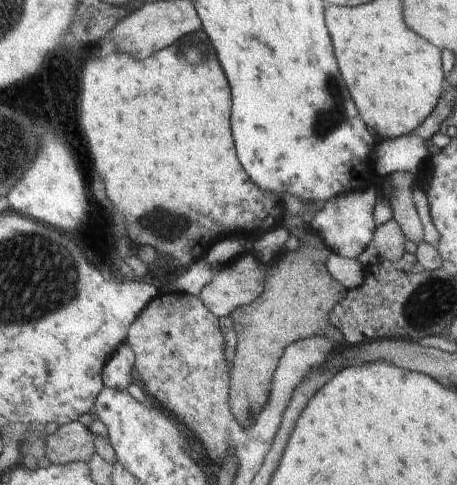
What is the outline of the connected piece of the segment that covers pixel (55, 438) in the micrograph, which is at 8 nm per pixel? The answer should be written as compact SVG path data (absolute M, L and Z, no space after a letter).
M79 421L59 426L58 430L47 435L47 453L52 465L88 463L96 454L92 445L94 434L92 427L86 427Z

